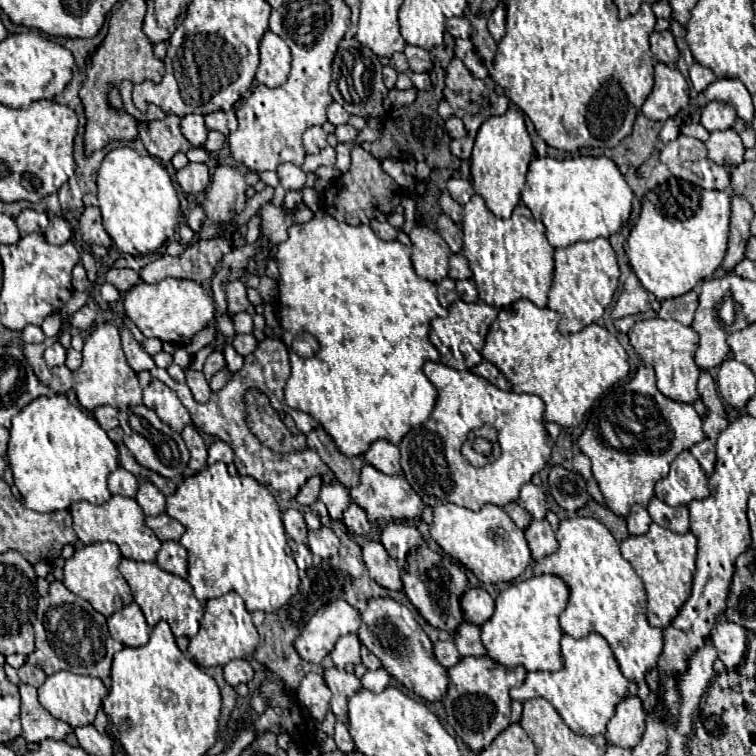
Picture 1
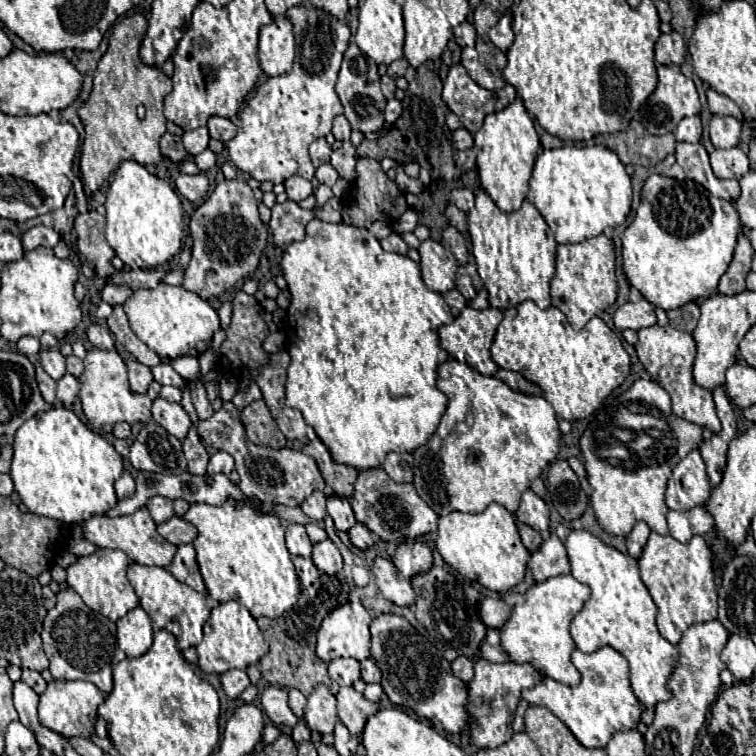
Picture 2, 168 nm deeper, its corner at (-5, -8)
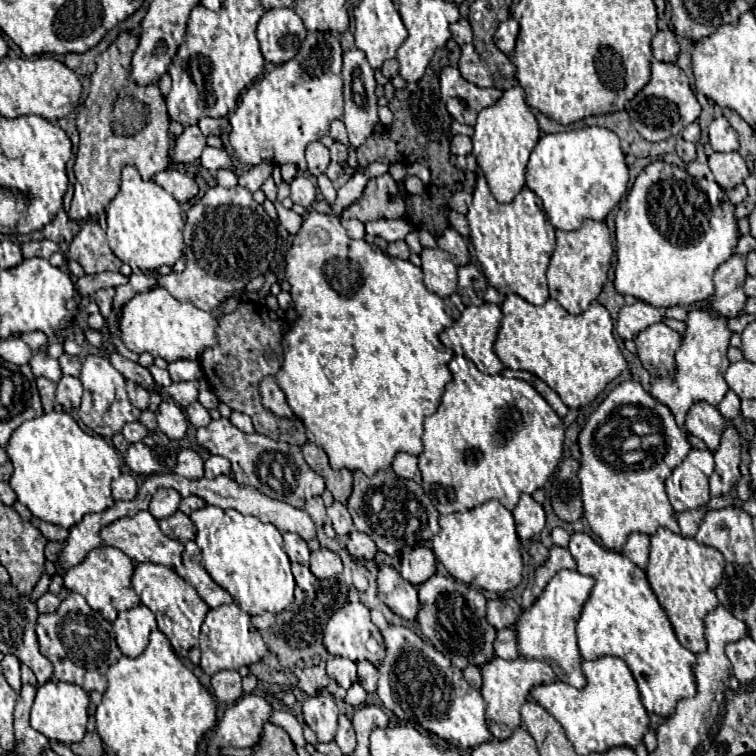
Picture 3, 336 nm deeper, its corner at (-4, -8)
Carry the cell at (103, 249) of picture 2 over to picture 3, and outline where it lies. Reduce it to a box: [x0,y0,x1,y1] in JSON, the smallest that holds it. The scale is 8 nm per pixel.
[70,220,122,274]

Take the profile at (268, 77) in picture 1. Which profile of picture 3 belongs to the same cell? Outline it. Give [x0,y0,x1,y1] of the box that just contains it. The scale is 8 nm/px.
[256,8,306,64]

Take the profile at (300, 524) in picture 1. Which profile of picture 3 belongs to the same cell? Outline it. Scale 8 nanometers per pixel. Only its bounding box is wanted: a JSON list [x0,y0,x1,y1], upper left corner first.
[284,532,310,564]

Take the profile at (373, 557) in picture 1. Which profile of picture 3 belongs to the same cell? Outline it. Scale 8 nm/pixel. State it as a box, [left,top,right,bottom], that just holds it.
[378,566,418,620]

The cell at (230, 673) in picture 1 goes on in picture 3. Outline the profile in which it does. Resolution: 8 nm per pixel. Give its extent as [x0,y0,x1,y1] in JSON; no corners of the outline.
[212,670,242,704]

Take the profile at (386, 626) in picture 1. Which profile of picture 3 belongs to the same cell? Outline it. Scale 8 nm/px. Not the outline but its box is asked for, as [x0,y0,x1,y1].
[376,624,492,748]

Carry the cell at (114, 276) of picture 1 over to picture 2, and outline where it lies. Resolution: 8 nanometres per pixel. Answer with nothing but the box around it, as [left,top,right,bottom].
[101,286,131,306]

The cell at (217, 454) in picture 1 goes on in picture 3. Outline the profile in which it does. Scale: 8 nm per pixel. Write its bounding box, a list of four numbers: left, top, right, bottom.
[204,456,230,478]

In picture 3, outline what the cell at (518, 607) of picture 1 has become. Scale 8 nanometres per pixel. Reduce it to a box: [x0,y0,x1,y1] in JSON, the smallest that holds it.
[516,570,594,688]

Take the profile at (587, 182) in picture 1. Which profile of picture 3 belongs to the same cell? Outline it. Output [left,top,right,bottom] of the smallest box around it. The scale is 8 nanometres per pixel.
[526,126,628,232]

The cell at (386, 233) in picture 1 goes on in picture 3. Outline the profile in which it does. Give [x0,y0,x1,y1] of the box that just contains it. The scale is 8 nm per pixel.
[388,240,410,260]

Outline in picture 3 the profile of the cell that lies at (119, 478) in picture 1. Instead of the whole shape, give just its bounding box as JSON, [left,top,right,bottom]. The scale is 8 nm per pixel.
[112,474,138,500]

